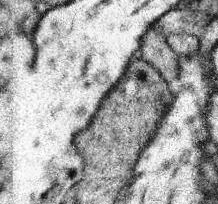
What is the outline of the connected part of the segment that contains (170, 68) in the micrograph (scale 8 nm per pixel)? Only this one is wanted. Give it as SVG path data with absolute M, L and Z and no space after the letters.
M156 26L152 27L152 33L144 39L144 59L161 71L162 75L172 81L181 75L181 57L179 53L168 43L168 35L161 32Z

